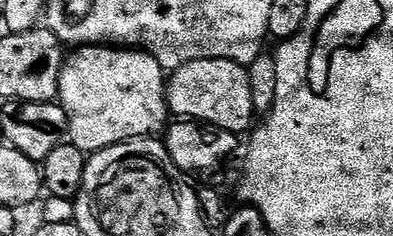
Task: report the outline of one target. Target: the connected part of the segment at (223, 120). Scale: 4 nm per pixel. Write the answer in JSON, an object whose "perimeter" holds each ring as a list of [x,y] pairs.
{"perimeter":[[[225,58],[194,60],[171,71],[166,82],[168,109],[177,119],[205,122],[237,136],[251,131],[256,114],[251,99],[250,76],[241,63]]]}

